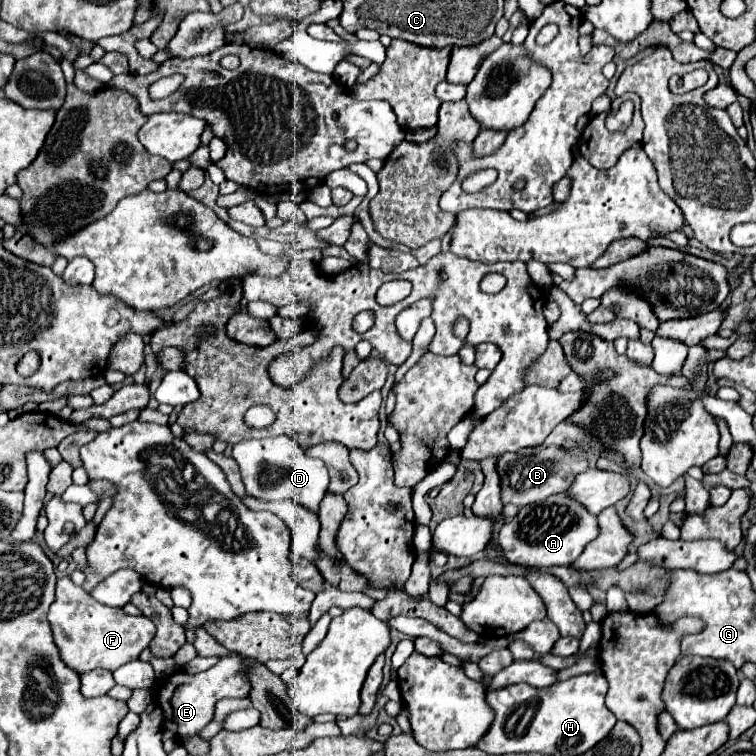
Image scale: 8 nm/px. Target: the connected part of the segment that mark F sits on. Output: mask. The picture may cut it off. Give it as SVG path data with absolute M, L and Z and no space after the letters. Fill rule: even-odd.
M70 577L58 579L56 601L50 605L48 621L52 625L54 641L64 663L78 673L92 669L116 671L124 663L136 661L156 635L156 625L144 615L126 615L122 609L98 603L82 587L74 585Z

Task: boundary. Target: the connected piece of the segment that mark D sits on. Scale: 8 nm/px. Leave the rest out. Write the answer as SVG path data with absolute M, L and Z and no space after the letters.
M288 435L264 437L264 439L242 439L232 447L232 455L240 465L242 481L252 497L260 497L266 501L292 499L298 505L304 505L318 513L318 503L322 501L330 475L320 459L312 459L306 455L302 447L298 447Z

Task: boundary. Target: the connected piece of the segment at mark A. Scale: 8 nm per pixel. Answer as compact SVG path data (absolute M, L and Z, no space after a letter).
M558 493L526 505L520 513L500 529L498 545L502 547L506 559L516 565L528 567L556 567L556 565L572 565L584 547L596 537L598 525L596 517L586 509L576 505L570 497Z

